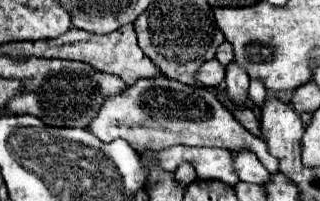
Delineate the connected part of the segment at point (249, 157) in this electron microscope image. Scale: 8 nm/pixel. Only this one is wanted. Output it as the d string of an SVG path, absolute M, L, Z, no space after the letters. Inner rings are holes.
M242 151L242 155L240 153L232 153L232 155L234 155L234 167L236 167L236 173L238 173L240 181L258 183L258 185L270 183L272 175L262 167L262 163L254 157L254 153Z

